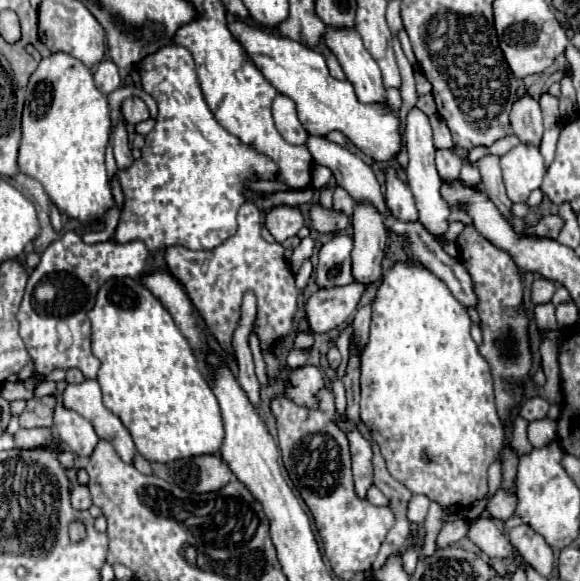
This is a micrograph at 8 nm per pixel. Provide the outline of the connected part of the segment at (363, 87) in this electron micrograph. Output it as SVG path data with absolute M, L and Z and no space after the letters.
M326 26L324 40L332 54L338 58L346 78L354 84L358 100L364 104L386 102L380 68L364 48L356 28L336 30L332 26Z

